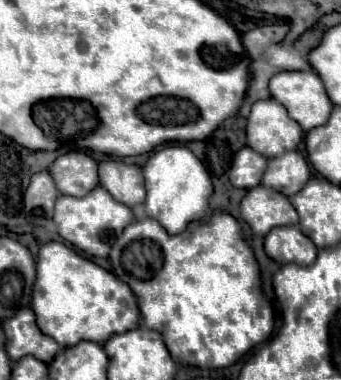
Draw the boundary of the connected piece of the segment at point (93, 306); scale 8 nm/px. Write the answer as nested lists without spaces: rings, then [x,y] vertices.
[[[48,242],[40,246],[36,272],[32,290],[36,324],[60,346],[76,346],[82,340],[104,344],[112,334],[124,334],[124,330],[134,330],[140,324],[140,310],[130,286],[66,244]]]

